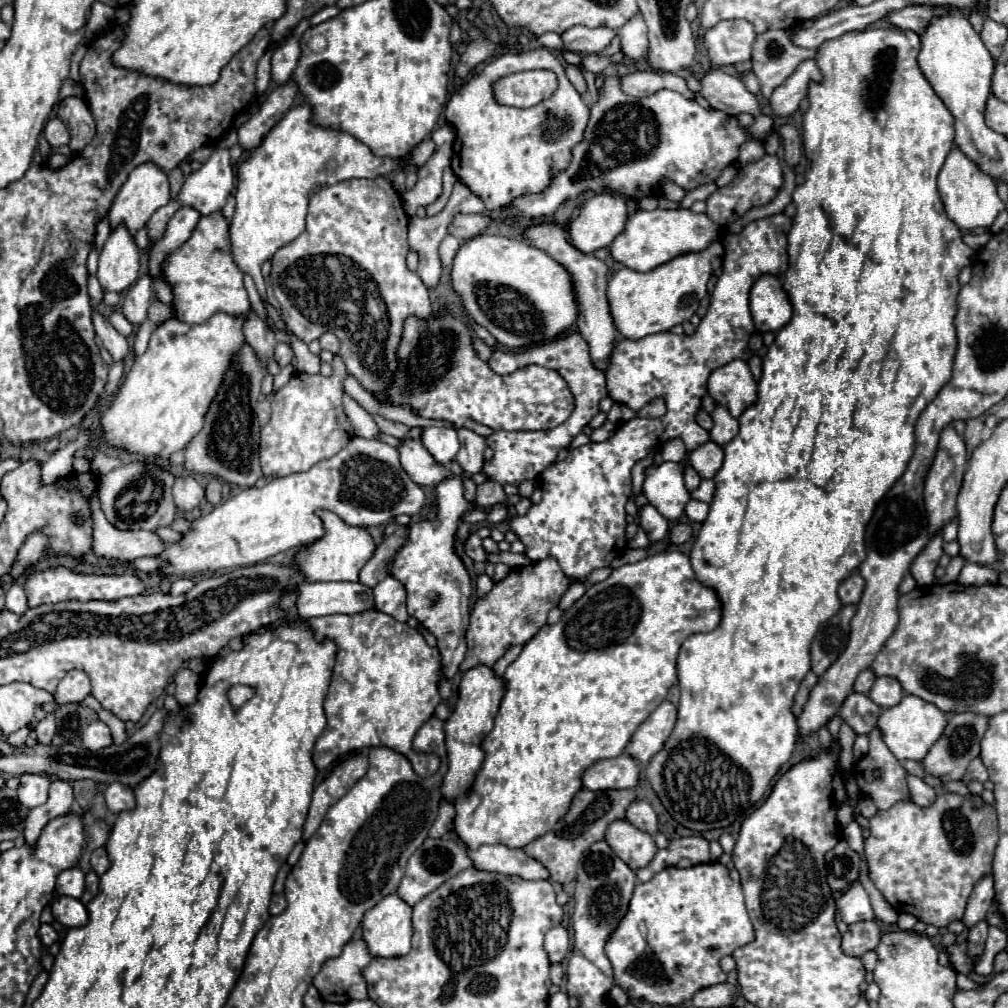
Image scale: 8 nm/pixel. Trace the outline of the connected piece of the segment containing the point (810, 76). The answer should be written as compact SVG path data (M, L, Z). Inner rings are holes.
M803 61L795 73L791 77L787 77L787 81L783 85L779 85L773 95L769 97L773 113L779 117L789 117L791 113L797 111L801 99L807 95L809 83L811 81L821 81L821 73L819 67L815 65L815 61Z

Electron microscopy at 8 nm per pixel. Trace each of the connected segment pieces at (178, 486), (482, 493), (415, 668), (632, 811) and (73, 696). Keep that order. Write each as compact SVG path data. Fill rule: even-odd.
M185 475L185 477L175 479L173 499L175 499L175 505L179 511L185 511L185 513L193 511L201 503L203 497L205 497L205 491L195 477Z
M485 481L483 485L479 485L479 497L475 507L471 509L479 509L479 507L491 507L497 503L505 503L507 495L503 491L503 487L497 481Z
M377 609L355 615L311 617L305 625L315 641L331 639L337 645L335 667L325 697L327 727L311 753L317 771L323 773L339 757L357 749L387 745L403 753L419 777L433 775L439 769L439 757L415 753L411 741L439 705L437 681L441 673L441 655L437 647L429 647L419 631Z
M635 799L629 807L627 807L627 817L629 823L633 823L635 827L647 831L647 833L655 833L657 831L657 815L653 811L653 807L647 801Z
M69 671L63 681L57 685L55 691L55 703L65 705L65 703L79 703L91 693L91 683L89 677L83 671Z

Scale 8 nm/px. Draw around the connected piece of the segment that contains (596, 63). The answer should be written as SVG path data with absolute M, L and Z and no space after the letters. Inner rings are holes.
M615 53L611 57L599 57L599 55L583 55L583 69L591 71L591 73L603 73L603 69L607 69L609 65L621 63L623 61L623 53Z

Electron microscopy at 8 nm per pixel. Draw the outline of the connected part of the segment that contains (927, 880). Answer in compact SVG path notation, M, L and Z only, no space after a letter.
M939 793L929 807L919 807L911 801L899 801L891 809L877 811L869 819L869 837L865 839L867 873L895 911L911 913L925 925L947 927L951 921L959 921L963 917L975 883L991 873L997 841L997 813L989 803L975 807L969 795L957 793Z

